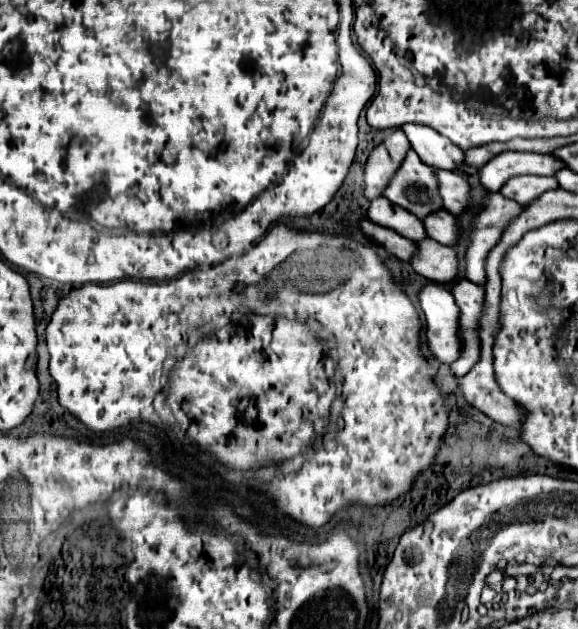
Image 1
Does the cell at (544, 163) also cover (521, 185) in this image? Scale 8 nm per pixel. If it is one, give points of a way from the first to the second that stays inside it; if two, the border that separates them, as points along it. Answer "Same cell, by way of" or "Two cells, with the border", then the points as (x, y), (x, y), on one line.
Two cells, with the border (500, 191), (502, 189), (502, 186), (506, 184), (508, 180), (511, 180), (516, 176), (555, 176)

